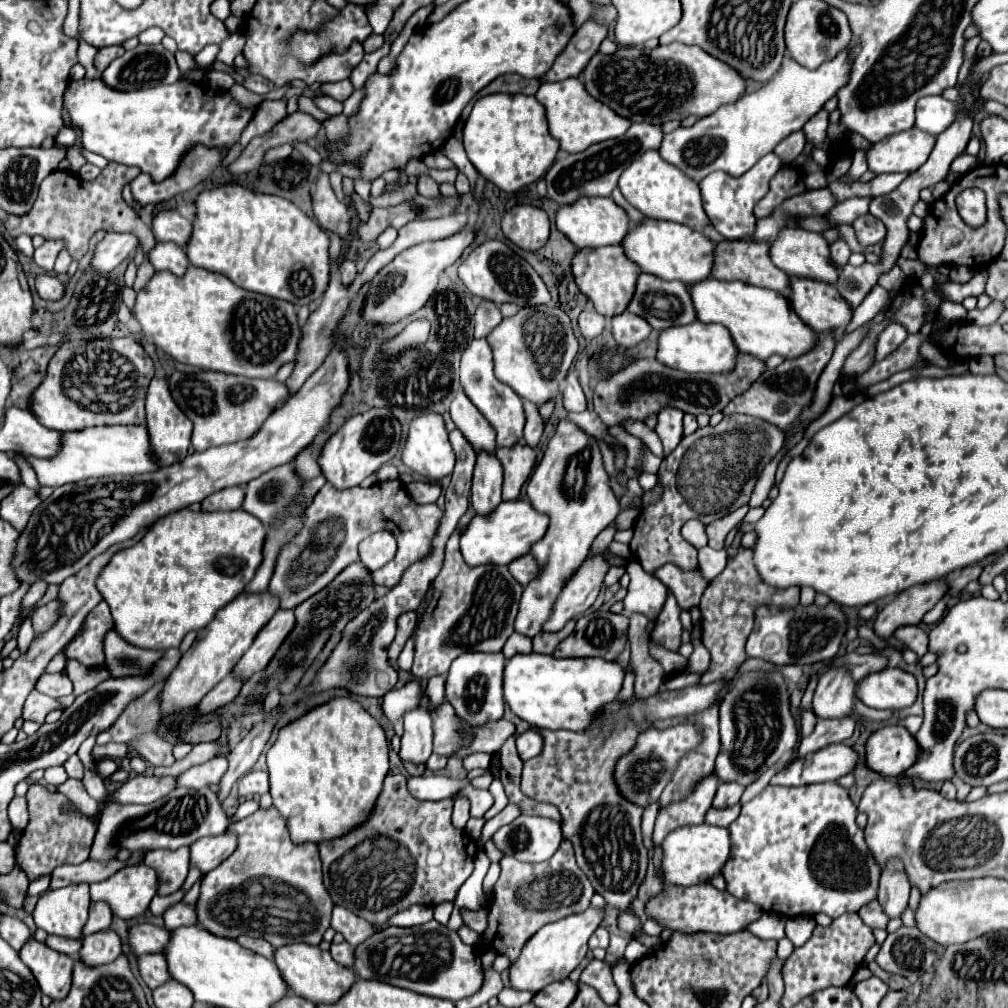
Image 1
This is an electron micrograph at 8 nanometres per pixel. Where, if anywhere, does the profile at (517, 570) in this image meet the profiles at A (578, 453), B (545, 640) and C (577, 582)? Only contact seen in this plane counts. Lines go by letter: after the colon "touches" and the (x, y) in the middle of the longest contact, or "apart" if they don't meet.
A: touches (539, 565)
B: apart
C: apart

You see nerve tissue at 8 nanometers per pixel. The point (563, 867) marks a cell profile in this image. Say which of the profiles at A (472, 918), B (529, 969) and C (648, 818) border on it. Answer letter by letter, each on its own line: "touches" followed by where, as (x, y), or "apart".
A: touches (487, 919)
B: touches (543, 926)
C: apart

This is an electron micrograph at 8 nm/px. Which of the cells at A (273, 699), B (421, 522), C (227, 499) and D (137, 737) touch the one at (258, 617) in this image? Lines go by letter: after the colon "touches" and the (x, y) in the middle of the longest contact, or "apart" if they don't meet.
A: apart
B: touches (275, 596)
C: apart
D: touches (158, 700)

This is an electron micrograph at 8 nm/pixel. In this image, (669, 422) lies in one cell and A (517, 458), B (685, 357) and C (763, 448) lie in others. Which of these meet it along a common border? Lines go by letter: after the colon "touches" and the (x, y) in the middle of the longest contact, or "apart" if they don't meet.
A: apart
B: apart
C: touches (676, 447)

